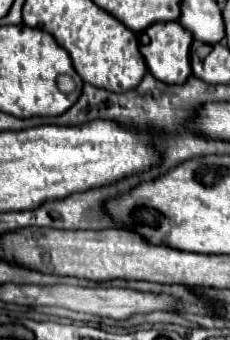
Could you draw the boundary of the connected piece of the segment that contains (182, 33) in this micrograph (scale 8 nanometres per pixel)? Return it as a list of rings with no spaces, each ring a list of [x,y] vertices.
[[[157,22],[137,34],[149,72],[165,84],[183,84],[191,76],[191,34],[179,22]]]

